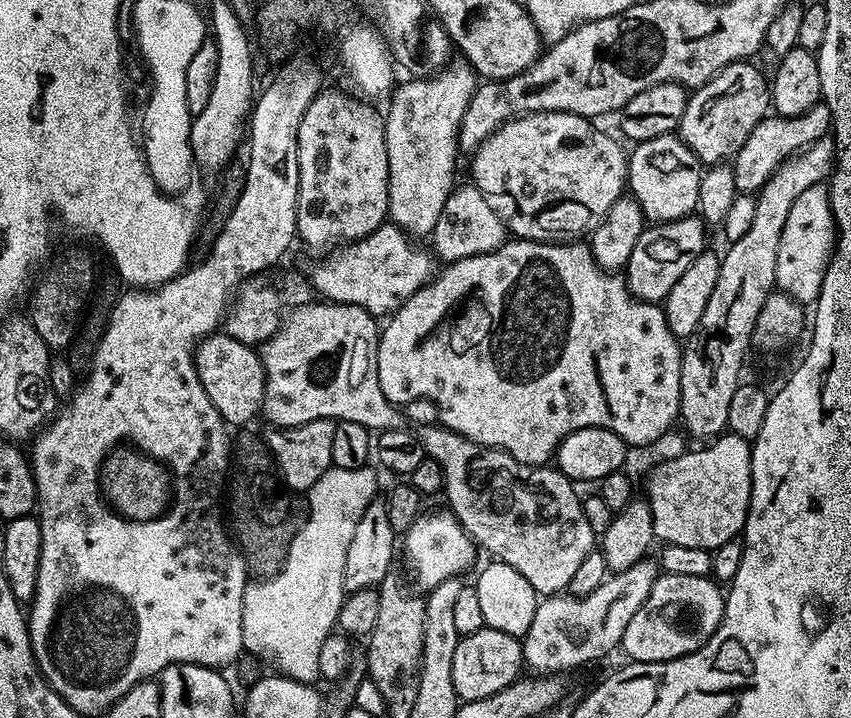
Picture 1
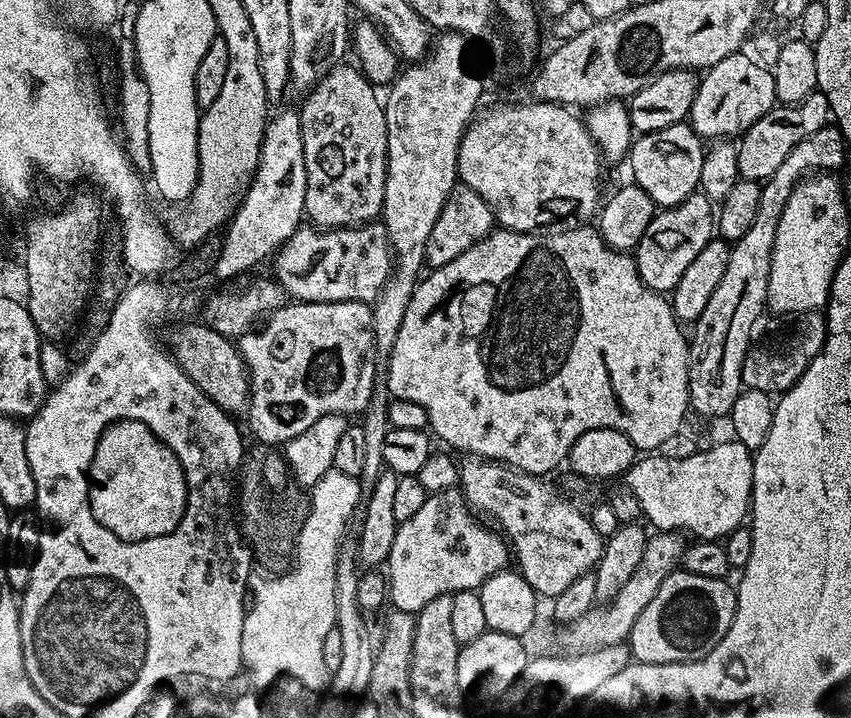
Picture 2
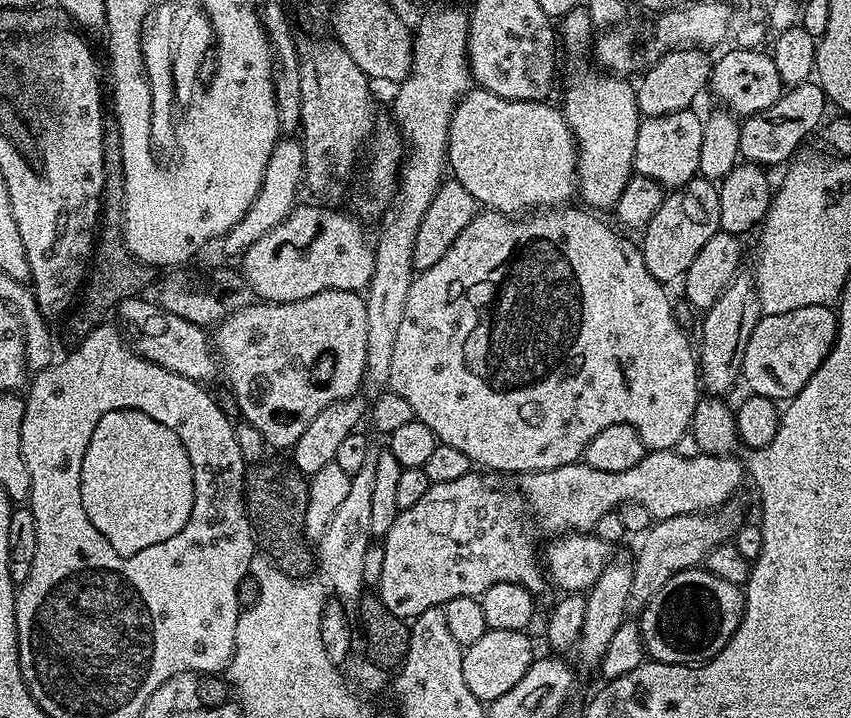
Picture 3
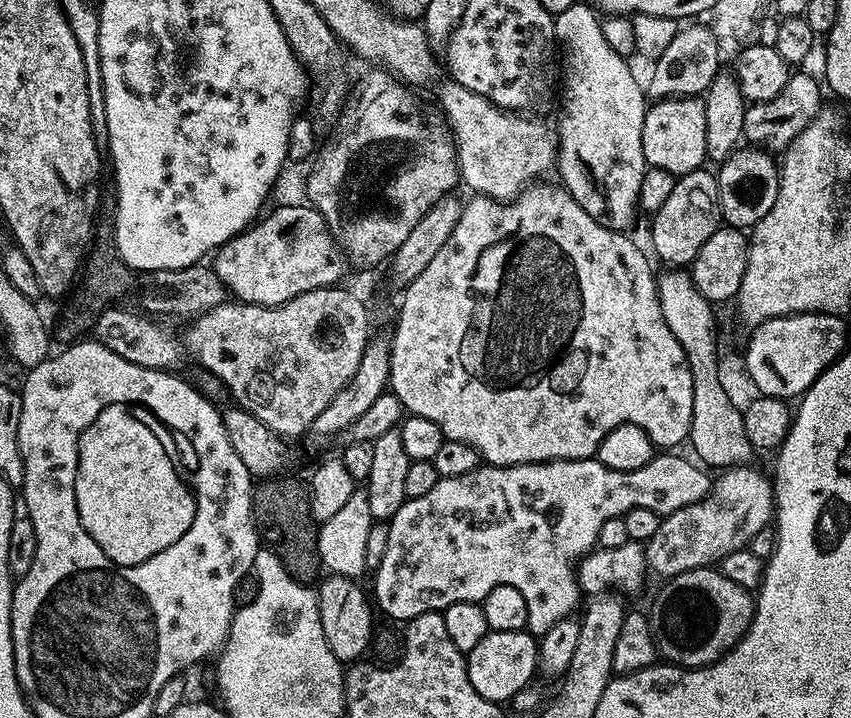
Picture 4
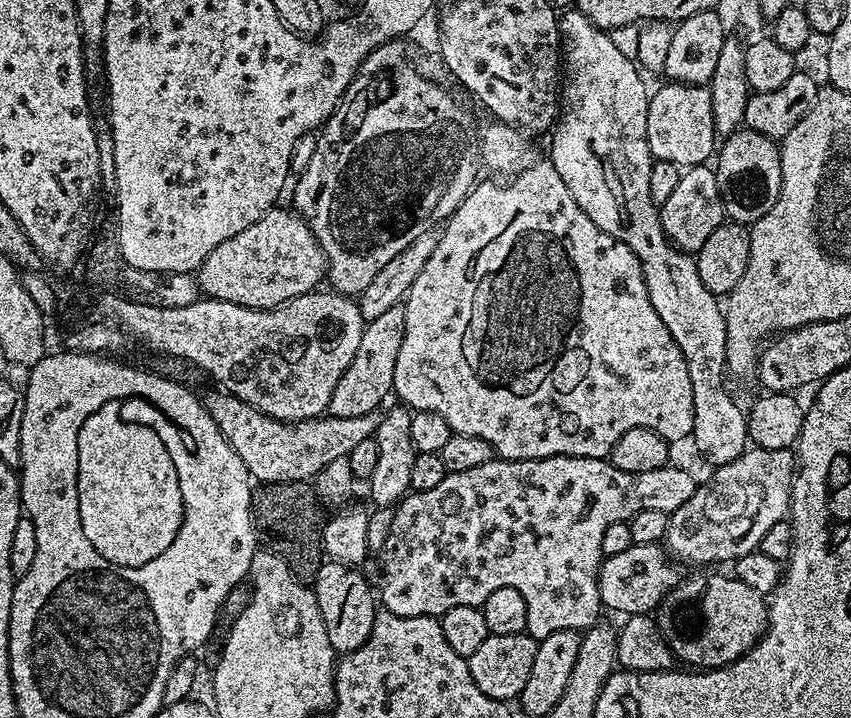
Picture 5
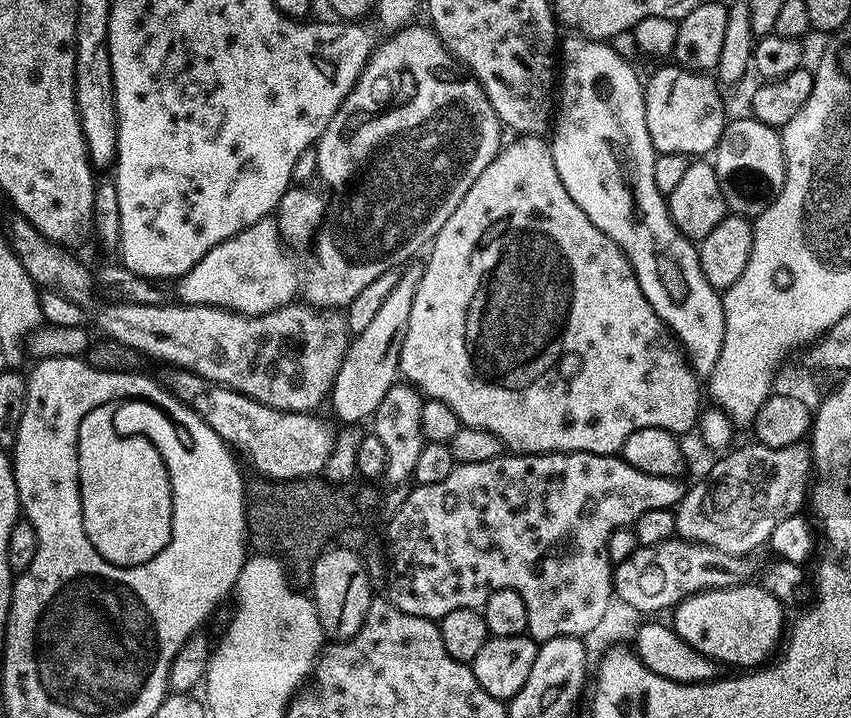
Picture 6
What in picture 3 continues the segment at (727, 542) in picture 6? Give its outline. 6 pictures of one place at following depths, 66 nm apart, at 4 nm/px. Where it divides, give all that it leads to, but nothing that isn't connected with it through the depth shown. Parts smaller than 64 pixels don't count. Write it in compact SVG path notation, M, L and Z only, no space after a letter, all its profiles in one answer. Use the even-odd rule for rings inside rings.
M720 510L715 514L695 512L682 514L674 518L656 520L647 532L639 537L640 549L636 552L636 560L632 564L632 598L631 603L637 606L647 604L662 586L674 574L687 568L703 565L706 554L717 548L719 544L731 541L742 520L729 510Z

